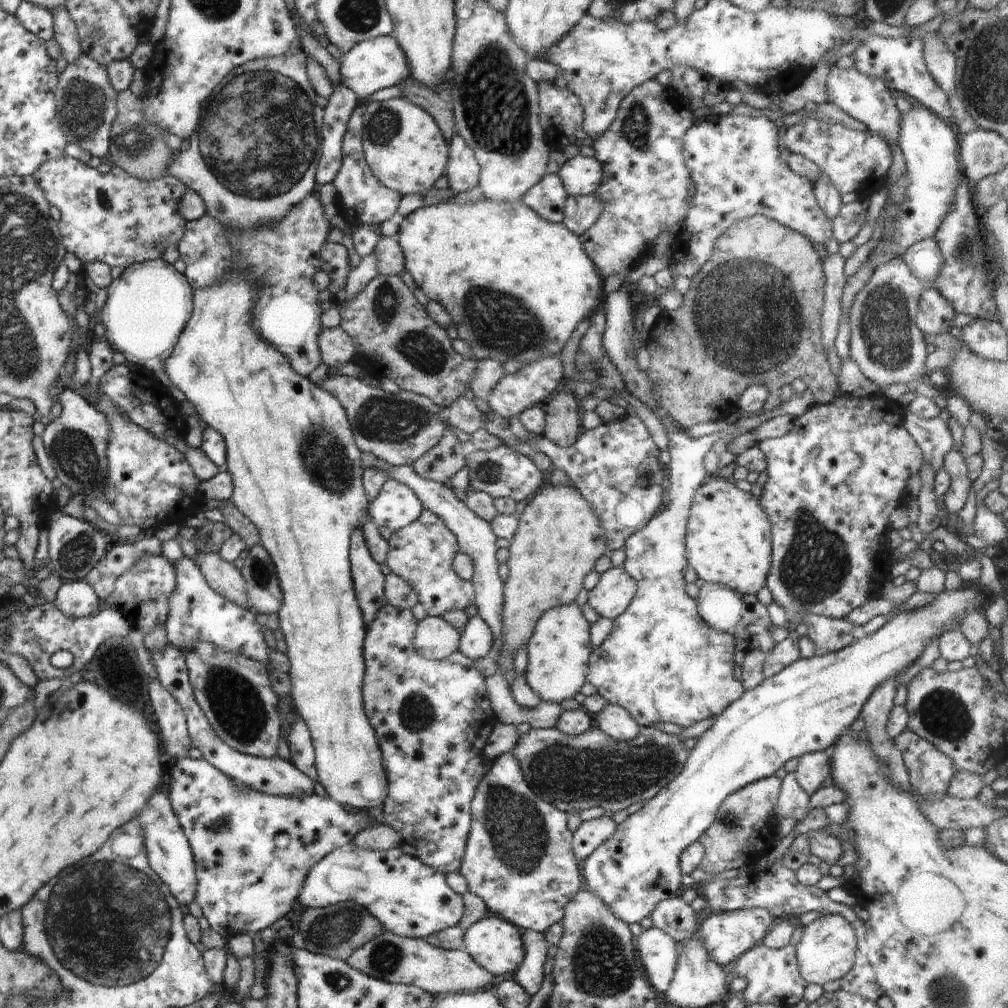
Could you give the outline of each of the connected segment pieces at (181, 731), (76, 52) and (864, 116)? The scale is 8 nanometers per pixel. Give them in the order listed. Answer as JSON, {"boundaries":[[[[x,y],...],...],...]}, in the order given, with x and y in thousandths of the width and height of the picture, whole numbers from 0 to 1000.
{"boundaries":[[[[157,674],[149,675],[149,698],[159,722],[161,745],[170,757],[187,749],[190,741],[181,700]]],[[[60,6],[56,10],[50,10],[52,18],[54,18],[54,38],[60,45],[61,55],[63,56],[65,62],[73,62],[81,56],[81,48],[79,48],[79,38],[77,38],[76,26],[73,20],[69,18],[69,14],[64,6]]],[[[826,64],[819,76],[820,101],[831,105],[845,117],[859,123],[860,129],[873,134],[878,140],[891,144],[891,127],[895,119],[895,111],[887,102],[885,90],[875,77],[865,77],[849,67],[836,68]]]]}

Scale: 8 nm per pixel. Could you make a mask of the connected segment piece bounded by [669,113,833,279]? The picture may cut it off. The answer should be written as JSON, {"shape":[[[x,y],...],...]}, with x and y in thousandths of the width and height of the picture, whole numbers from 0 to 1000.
{"shape":[[[723,112],[714,114],[708,121],[695,118],[693,123],[688,123],[679,133],[679,161],[687,173],[690,190],[685,198],[685,206],[675,229],[671,232],[665,253],[667,274],[688,276],[694,267],[704,258],[708,242],[712,234],[728,222],[742,214],[756,213],[769,218],[776,224],[781,224],[788,230],[800,234],[807,243],[819,242],[826,237],[825,218],[813,206],[807,188],[806,179],[796,177],[774,156],[775,144],[772,142],[774,126],[756,115],[744,113]]]}

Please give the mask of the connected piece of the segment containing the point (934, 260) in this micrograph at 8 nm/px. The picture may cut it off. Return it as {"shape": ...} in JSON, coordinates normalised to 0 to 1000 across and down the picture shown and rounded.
{"shape":[[[925,236],[911,238],[903,246],[899,246],[893,255],[901,262],[903,270],[920,283],[923,283],[927,276],[931,276],[937,264],[933,247]]]}

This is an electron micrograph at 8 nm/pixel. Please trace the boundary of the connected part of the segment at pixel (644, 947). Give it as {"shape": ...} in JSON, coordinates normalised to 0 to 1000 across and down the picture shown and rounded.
{"shape":[[[648,920],[631,930],[630,940],[644,975],[660,986],[674,949],[670,933],[662,925]]]}

